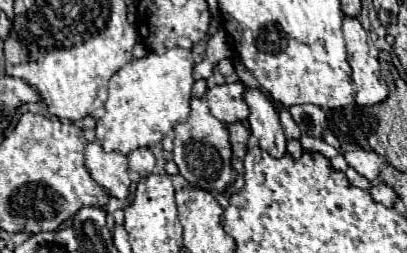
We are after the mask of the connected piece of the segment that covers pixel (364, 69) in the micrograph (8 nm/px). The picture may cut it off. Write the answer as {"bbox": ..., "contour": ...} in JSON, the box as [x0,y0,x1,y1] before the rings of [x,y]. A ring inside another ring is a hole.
{"bbox":[344,17,388,105],"contour":[[[344,17],[344,41],[352,79],[356,83],[356,105],[376,105],[388,97],[388,87],[380,77],[378,59],[368,53],[368,33],[356,17]]]}

